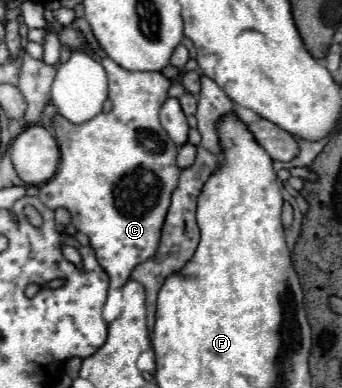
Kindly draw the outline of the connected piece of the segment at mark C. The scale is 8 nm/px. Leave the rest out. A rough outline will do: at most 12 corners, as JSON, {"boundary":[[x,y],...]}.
{"boundary":[[111,58],[111,112],[51,118],[37,198],[69,210],[111,290],[157,252],[181,168],[171,80]]}

